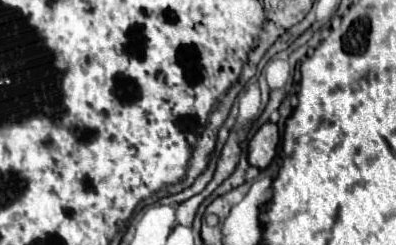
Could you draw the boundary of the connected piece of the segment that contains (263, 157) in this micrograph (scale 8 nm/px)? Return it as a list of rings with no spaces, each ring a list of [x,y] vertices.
[[[263,123],[249,141],[247,161],[253,167],[265,169],[275,157],[275,149],[279,143],[279,129],[275,123]]]

